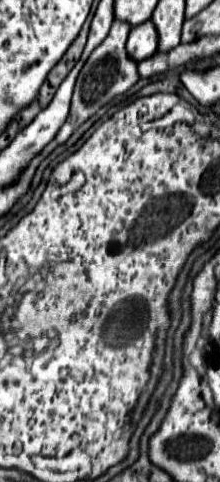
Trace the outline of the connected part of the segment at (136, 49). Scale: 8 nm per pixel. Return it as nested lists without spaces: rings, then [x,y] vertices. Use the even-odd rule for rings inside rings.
[[[151,21],[131,29],[127,39],[127,55],[131,59],[143,61],[145,57],[151,57],[155,51],[157,51],[157,31],[153,29]]]

